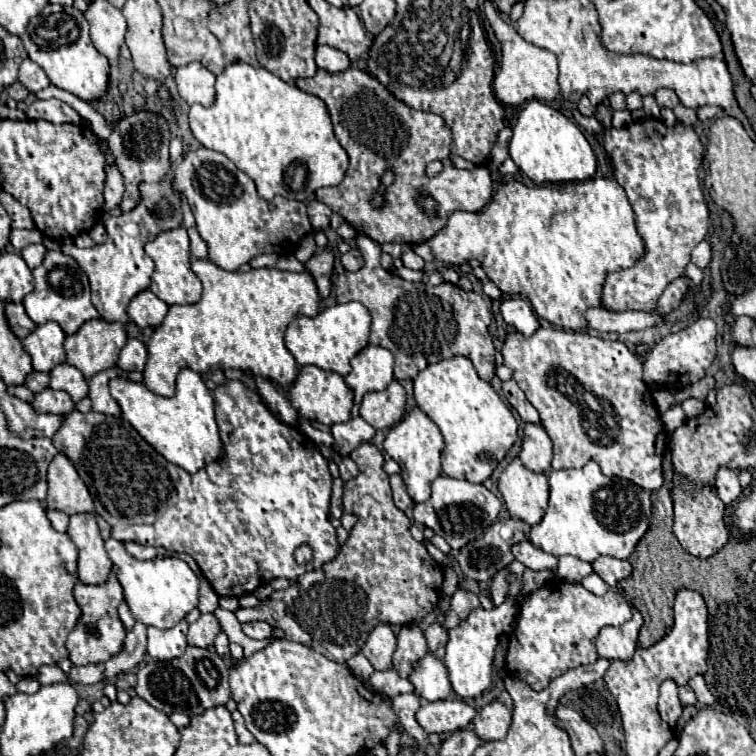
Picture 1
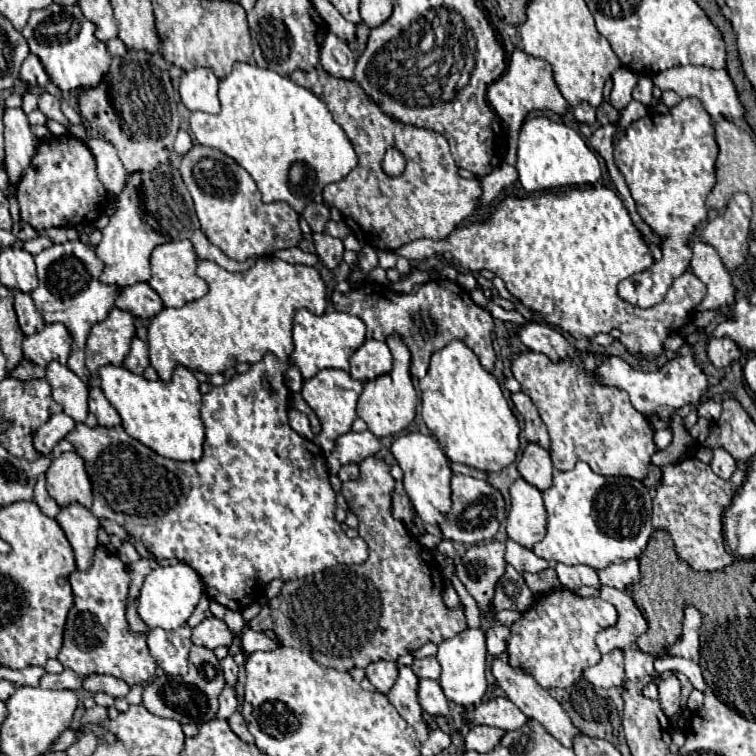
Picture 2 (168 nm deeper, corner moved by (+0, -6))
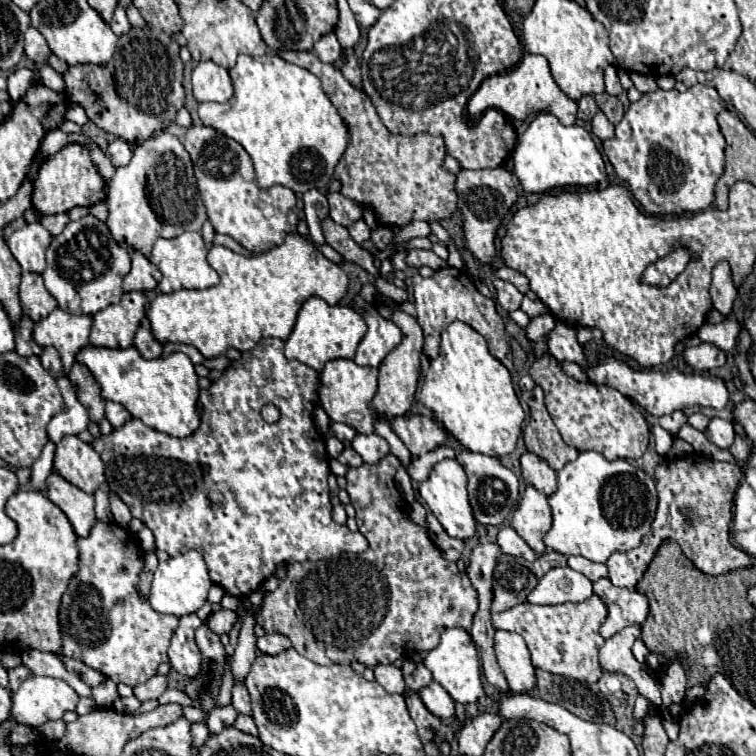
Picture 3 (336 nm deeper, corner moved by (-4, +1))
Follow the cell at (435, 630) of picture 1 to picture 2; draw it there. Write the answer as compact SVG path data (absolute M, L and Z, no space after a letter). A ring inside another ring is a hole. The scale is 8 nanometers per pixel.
M423 658L423 660L415 660L413 664L413 672L417 674L417 678L429 678L429 680L439 680L441 676L441 666L437 664L437 658Z

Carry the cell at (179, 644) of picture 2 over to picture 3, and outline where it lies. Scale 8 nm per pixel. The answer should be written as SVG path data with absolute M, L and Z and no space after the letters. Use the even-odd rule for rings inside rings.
M195 613L179 617L179 627L169 645L169 663L179 675L195 677L201 669L201 653L195 645L195 631L201 623L203 621Z

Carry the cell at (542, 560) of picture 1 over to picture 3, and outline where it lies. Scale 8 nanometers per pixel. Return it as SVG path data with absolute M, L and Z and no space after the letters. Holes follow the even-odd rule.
M503 527L503 529L499 529L497 545L501 547L501 551L503 551L505 555L523 557L523 559L527 559L527 561L535 561L535 559L537 559L537 553L517 535L517 531L515 531L513 527Z

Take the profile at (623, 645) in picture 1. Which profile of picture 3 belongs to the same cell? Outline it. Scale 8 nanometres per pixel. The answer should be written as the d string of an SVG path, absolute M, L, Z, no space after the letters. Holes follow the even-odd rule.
M609 579L593 583L593 591L607 603L609 615L601 625L601 637L609 639L629 625L641 625L649 615L647 597L635 589L615 587Z

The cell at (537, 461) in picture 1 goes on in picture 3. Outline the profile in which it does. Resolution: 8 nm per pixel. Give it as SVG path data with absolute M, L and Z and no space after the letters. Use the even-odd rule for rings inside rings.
M525 451L521 455L521 469L523 469L523 479L525 483L533 485L545 495L551 495L557 491L557 473L549 467L549 463L535 453Z

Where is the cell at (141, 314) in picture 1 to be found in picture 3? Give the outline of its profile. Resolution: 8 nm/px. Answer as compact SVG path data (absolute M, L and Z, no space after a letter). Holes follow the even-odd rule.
M133 251L131 253L131 271L123 279L123 291L153 291L153 289L157 289L159 281L153 273L155 273L155 269L153 269L151 261L145 255Z

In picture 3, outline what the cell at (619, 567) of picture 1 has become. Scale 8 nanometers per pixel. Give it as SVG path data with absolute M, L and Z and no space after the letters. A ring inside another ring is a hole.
M699 455L665 459L663 463L659 463L655 471L657 493L659 493L659 507L655 521L639 547L623 553L613 553L609 557L605 565L609 569L611 583L627 589L635 587L637 581L643 577L649 561L653 559L657 547L665 539L675 539L681 545L685 557L707 575L721 575L733 569L749 567L751 565L749 555L733 547L729 541L729 523L733 519L731 505L741 475L743 471L735 463L711 461Z

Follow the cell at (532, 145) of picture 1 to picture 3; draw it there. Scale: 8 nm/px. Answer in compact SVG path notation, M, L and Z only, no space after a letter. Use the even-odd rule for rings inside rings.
M539 113L529 123L527 131L519 135L517 147L513 151L513 161L515 161L515 175L527 193L543 193L553 187L565 187L565 185L597 185L607 177L603 157L597 151L591 135L579 125L565 127L553 113Z

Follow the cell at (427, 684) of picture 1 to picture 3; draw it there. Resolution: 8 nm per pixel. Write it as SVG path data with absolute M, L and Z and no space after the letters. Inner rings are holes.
M431 681L425 689L421 689L419 697L425 707L441 719L447 719L455 713L455 701L449 697L449 693L445 693L445 689L441 689L441 685L437 685L437 681Z

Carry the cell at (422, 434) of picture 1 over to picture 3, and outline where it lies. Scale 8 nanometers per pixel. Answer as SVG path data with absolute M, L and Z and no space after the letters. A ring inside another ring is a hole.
M443 459L443 461L439 461L429 471L429 477L425 481L421 481L419 493L421 493L423 503L431 509L431 513L439 519L439 523L443 525L443 529L451 537L467 539L467 537L475 535L477 523L473 519L473 511L471 511L469 497L467 497L467 477L465 477L465 471L461 469L461 465L455 459Z

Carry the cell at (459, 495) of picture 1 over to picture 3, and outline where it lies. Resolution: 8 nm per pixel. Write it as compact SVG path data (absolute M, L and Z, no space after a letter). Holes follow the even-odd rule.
M461 451L457 461L469 477L469 503L473 507L473 517L479 525L501 525L503 519L515 509L519 499L519 481L517 477L499 463L497 457L487 457L481 453Z

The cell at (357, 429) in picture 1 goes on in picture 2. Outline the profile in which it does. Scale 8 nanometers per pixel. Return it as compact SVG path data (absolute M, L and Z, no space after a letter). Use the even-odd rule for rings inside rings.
M369 430L365 432L347 432L337 438L337 446L331 454L327 454L327 468L331 474L337 474L343 464L359 464L361 460L377 454L381 450L381 442Z

